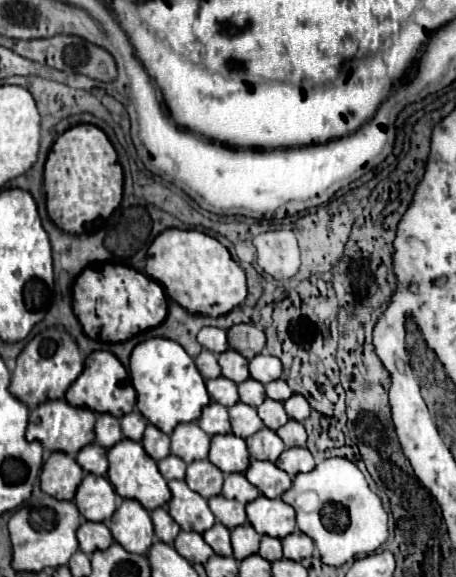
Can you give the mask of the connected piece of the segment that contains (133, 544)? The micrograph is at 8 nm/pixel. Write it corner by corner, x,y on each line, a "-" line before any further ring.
125,499
107,525
113,539
125,551
145,555
153,545
153,523
139,501

